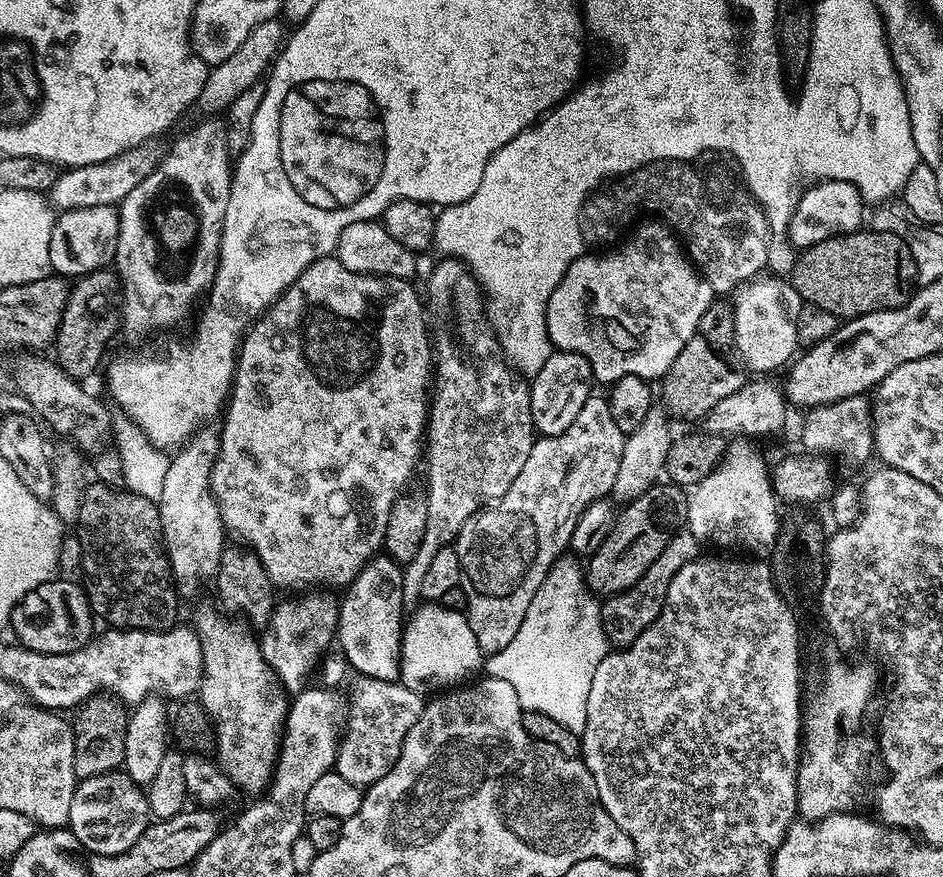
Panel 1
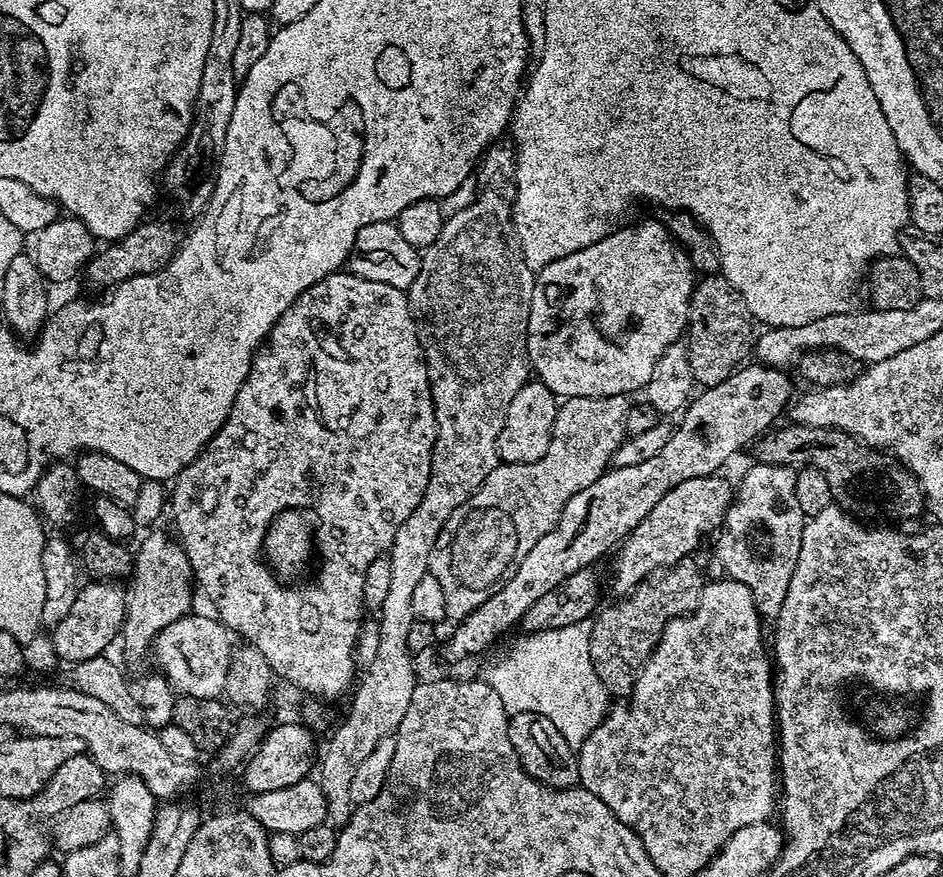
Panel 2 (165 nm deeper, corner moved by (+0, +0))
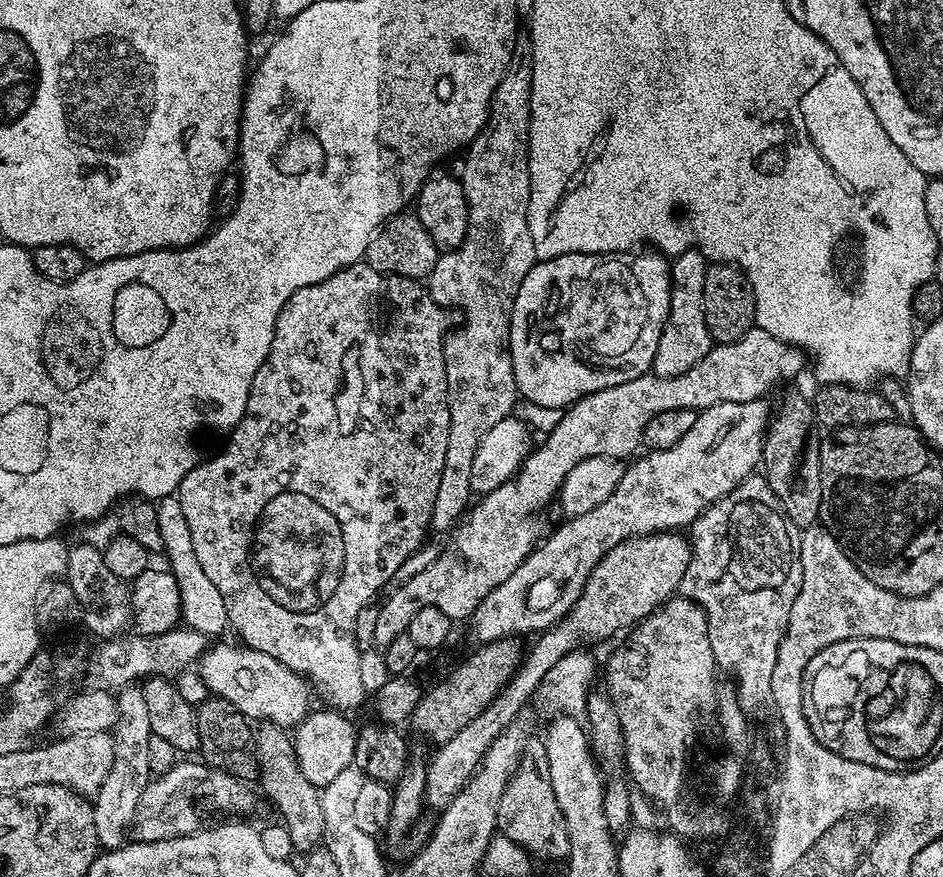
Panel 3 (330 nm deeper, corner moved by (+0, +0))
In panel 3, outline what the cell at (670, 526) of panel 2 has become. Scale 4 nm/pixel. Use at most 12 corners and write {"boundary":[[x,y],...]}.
{"boundary":[[674,530],[614,546],[578,602],[537,635],[488,707],[426,766],[442,810],[546,674],[577,647],[635,627],[680,587]]}

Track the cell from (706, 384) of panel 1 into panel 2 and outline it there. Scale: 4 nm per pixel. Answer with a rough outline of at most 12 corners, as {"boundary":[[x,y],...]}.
{"boundary":[[725,276],[695,281],[686,343],[692,379],[730,378],[754,320]]}

